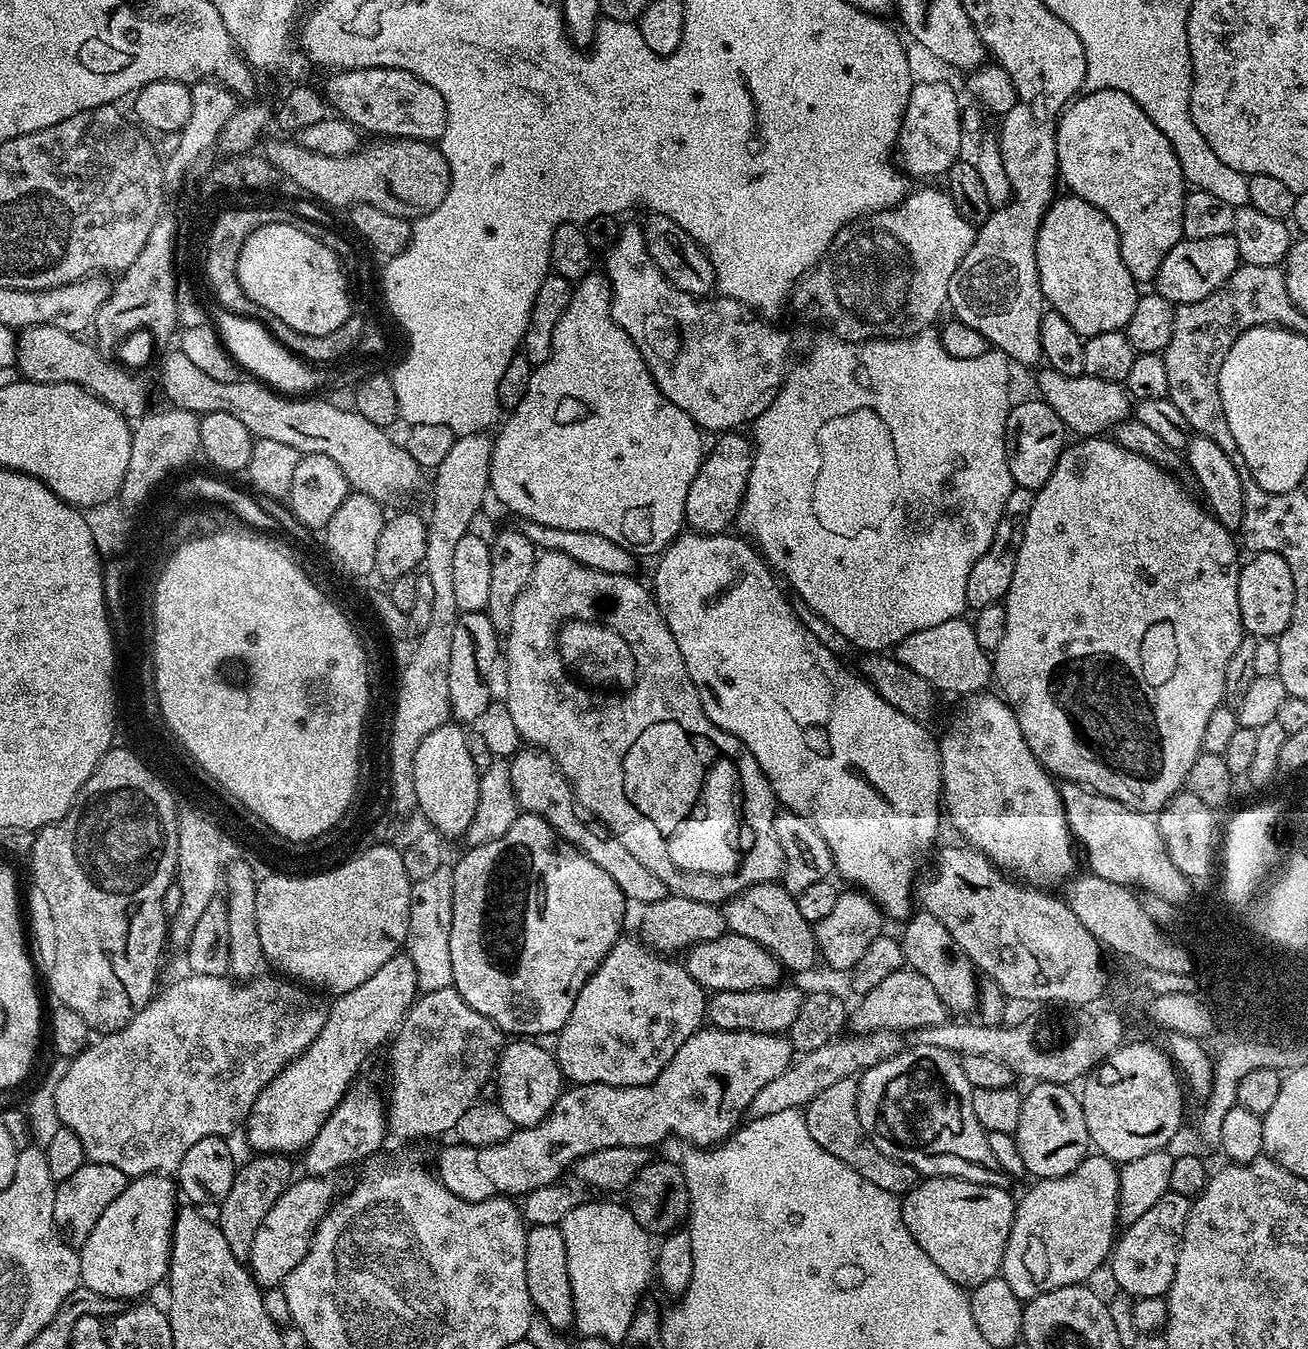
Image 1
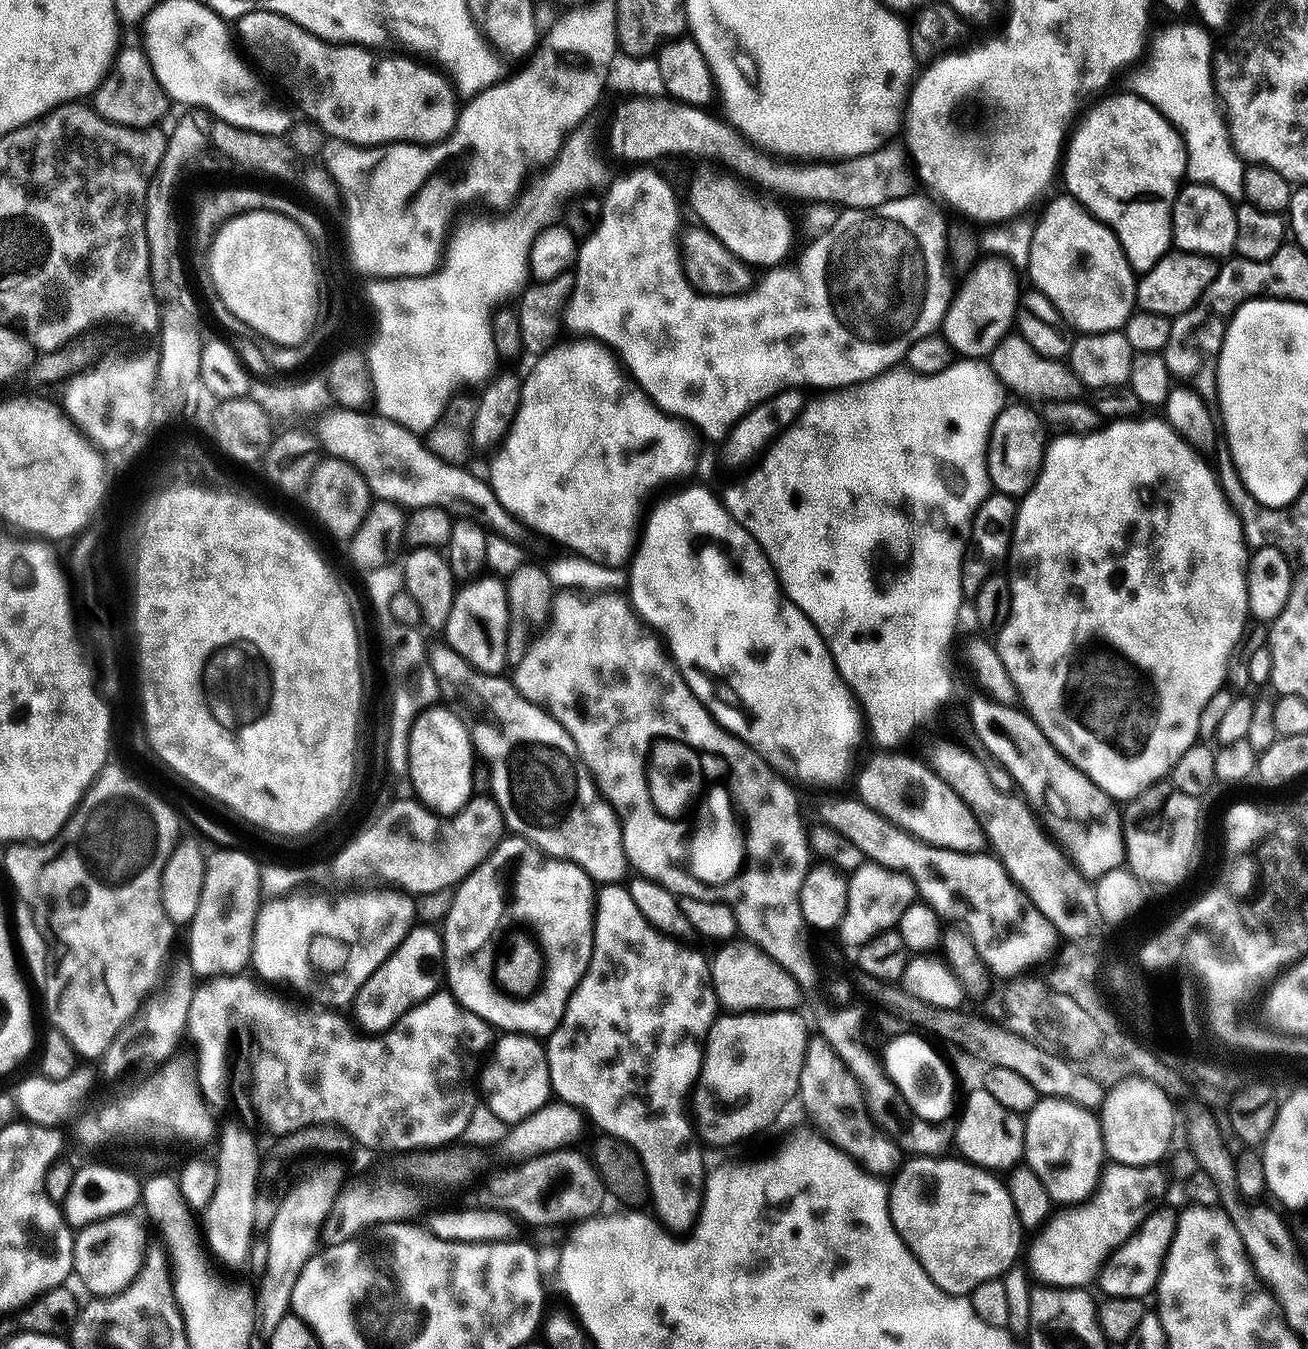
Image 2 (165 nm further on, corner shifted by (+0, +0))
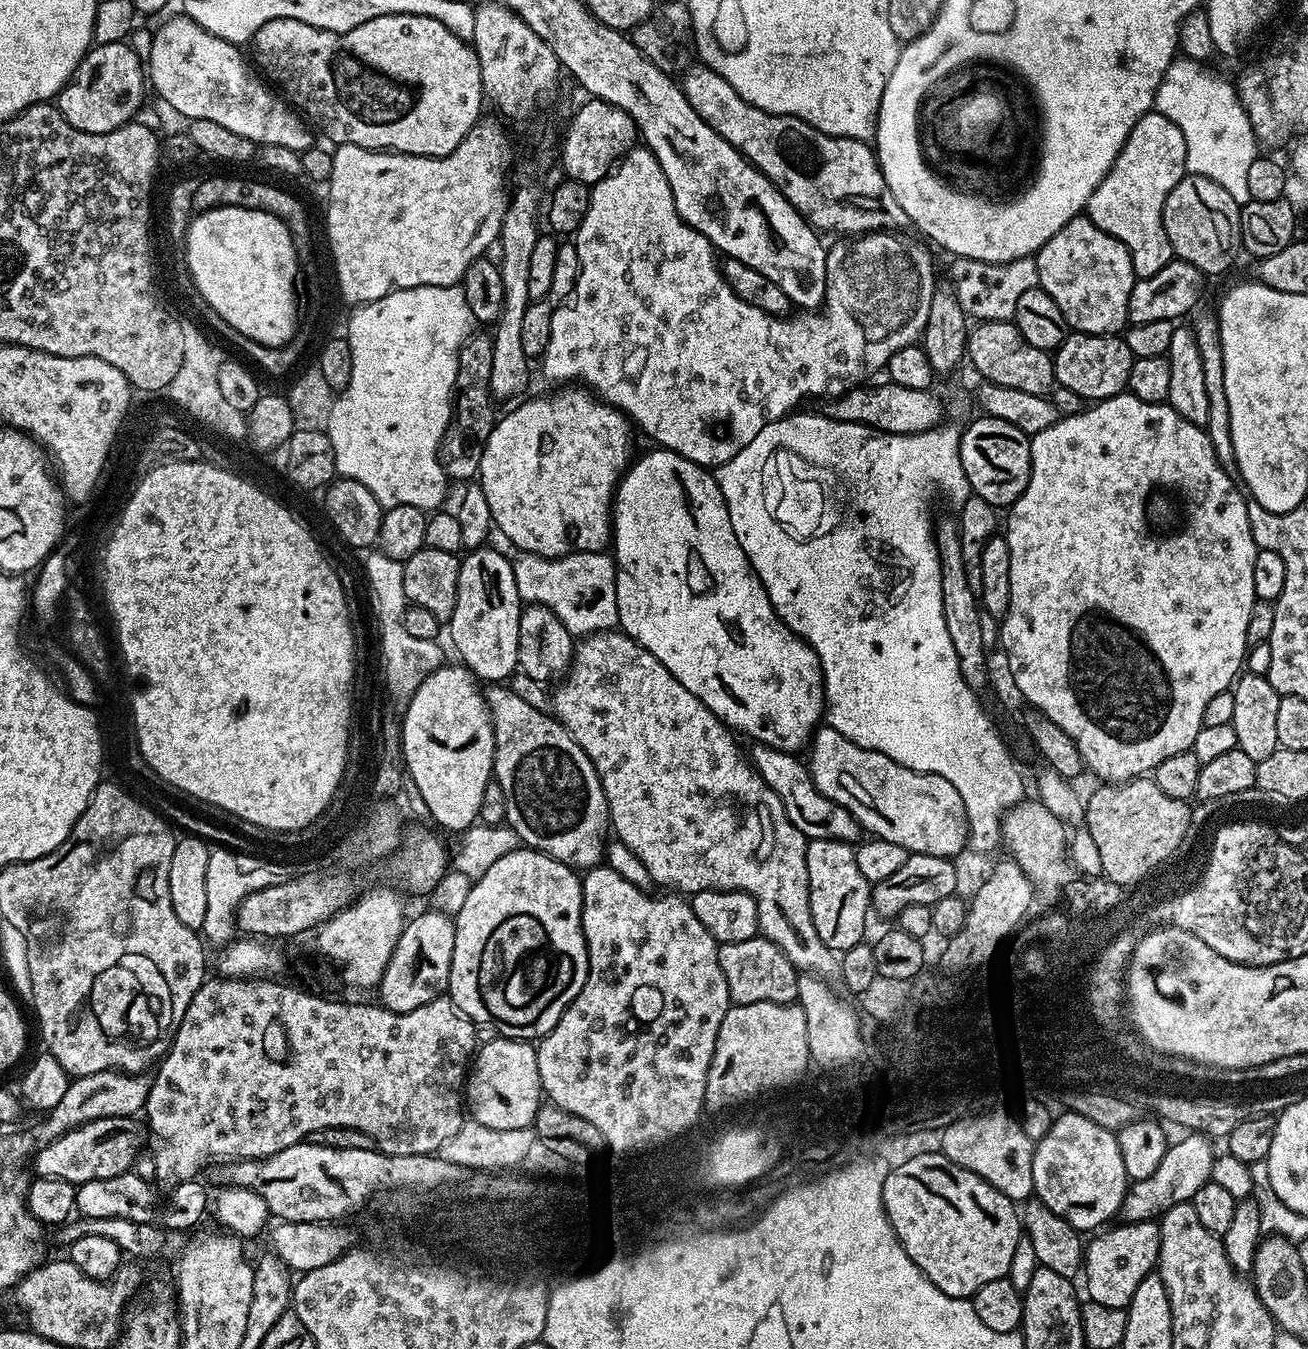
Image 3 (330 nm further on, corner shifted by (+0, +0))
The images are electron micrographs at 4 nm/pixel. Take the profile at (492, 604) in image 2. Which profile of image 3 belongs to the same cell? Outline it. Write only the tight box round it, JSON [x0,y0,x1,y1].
[446,546,522,682]

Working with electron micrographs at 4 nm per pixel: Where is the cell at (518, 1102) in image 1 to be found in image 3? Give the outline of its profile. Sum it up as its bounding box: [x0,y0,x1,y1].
[466,1038,542,1130]

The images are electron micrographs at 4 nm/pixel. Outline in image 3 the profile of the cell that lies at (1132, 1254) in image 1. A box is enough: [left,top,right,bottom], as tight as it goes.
[1082,1220,1160,1309]

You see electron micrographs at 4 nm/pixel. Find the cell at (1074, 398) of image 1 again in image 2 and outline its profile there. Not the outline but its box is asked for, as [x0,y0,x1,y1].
[990,334,1082,405]

